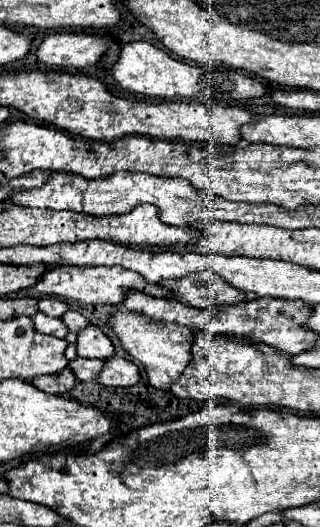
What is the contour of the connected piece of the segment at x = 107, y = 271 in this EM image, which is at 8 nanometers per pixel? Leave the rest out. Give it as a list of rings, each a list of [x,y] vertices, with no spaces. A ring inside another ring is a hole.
[[[53,267],[49,269],[37,285],[31,287],[31,291],[39,295],[61,295],[67,299],[75,299],[79,303],[109,303],[117,305],[123,301],[125,289],[139,289],[141,293],[153,295],[153,297],[171,297],[173,291],[163,285],[147,285],[139,273],[131,273],[123,267]]]

